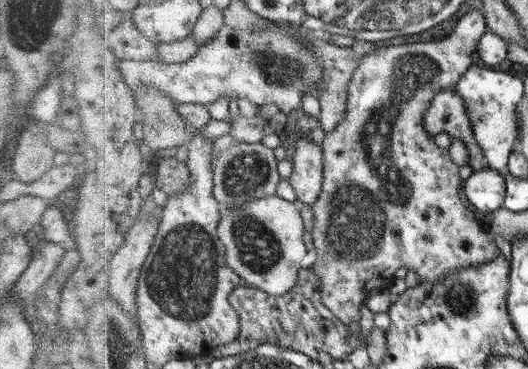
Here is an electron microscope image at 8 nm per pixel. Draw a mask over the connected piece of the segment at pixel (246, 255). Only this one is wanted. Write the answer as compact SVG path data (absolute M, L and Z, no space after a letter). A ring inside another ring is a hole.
M271 195L223 211L219 236L227 245L228 263L251 287L278 296L292 291L300 281L302 261L308 255L306 221L299 203Z

